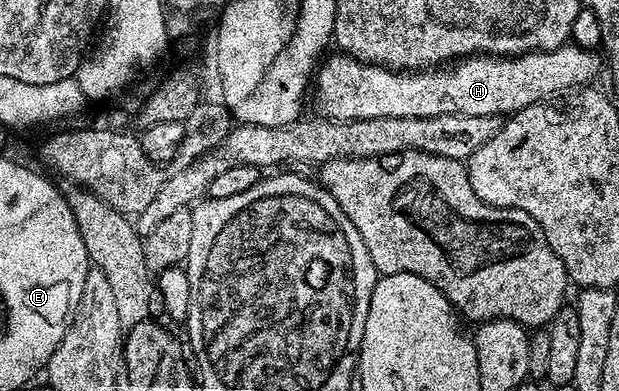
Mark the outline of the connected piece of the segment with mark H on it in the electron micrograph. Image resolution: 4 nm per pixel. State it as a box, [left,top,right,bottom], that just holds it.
[314,42,602,120]

